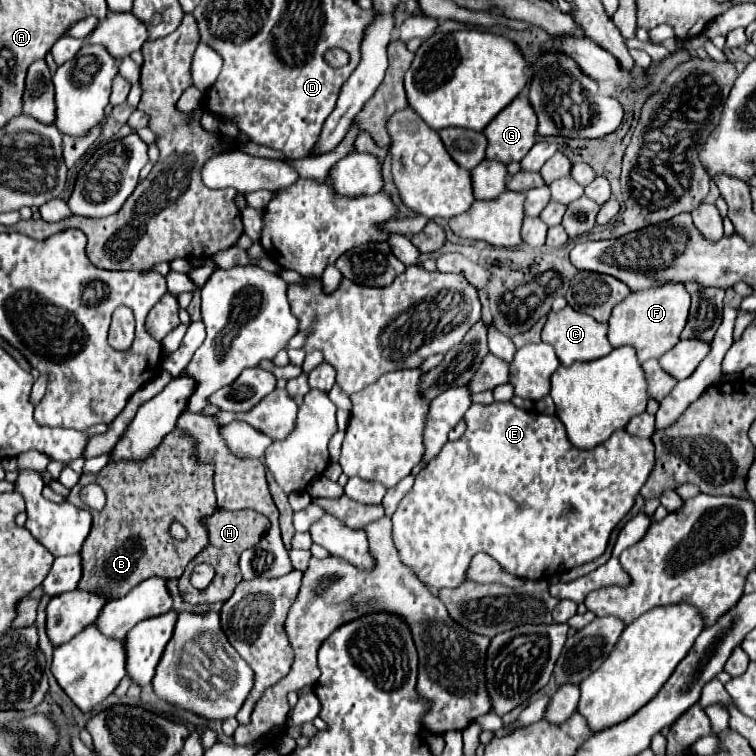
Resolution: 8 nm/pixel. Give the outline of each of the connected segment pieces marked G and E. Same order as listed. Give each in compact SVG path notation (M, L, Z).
M519 94L483 130L489 144L485 150L485 158L503 164L519 162L535 144L535 130L537 116L527 98Z
M493 402L489 406L481 406L481 404L473 404L467 414L465 414L465 422L467 422L467 430L465 434L455 440L455 442L447 442L439 456L435 460L431 460L419 474L417 480L413 484L413 488L407 492L407 496L399 502L399 508L393 514L393 538L395 538L395 546L403 558L403 562L407 566L413 568L413 572L417 572L419 580L427 586L433 588L457 588L463 580L465 580L465 570L471 562L471 558L477 552L487 552L489 556L493 556L509 574L515 574L523 580L549 580L557 574L563 574L565 570L571 570L575 566L583 566L587 562L593 562L595 558L599 558L609 542L609 536L613 532L613 528L621 522L621 518L633 508L635 498L639 496L643 484L647 482L649 474L655 468L655 448L651 440L643 440L643 438L635 438L631 434L627 434L625 430L617 430L615 434L611 434L611 438L607 442L601 442L599 446L595 446L593 450L579 450L575 446L571 446L571 442L567 440L567 434L563 430L563 424L559 422L557 416L549 416L549 414L539 414L535 410L523 410L513 406L511 402Z

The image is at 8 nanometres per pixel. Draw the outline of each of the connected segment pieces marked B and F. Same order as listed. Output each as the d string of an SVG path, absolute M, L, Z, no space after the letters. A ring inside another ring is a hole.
M173 430L167 434L161 444L149 454L143 462L133 462L133 460L119 460L107 464L101 472L97 474L83 474L79 482L71 488L67 502L75 504L77 508L83 508L83 502L79 500L79 490L87 486L89 482L97 482L105 494L107 494L107 504L101 512L93 512L93 526L83 542L81 548L81 560L83 560L83 576L79 580L79 590L85 592L95 592L101 594L103 598L123 598L131 588L135 588L139 582L159 576L165 580L179 578L189 564L205 546L207 546L207 530L201 526L201 518L209 516L217 510L215 502L215 492L213 492L213 482L211 482L211 466L199 466L195 462L195 456L189 452L191 450L191 440L181 432ZM171 522L179 522L187 528L187 540L177 542L169 536L167 528Z
M683 284L657 286L651 290L631 292L619 306L615 306L609 318L609 342L613 348L633 346L639 362L661 358L679 342L679 334L687 322L691 296Z

